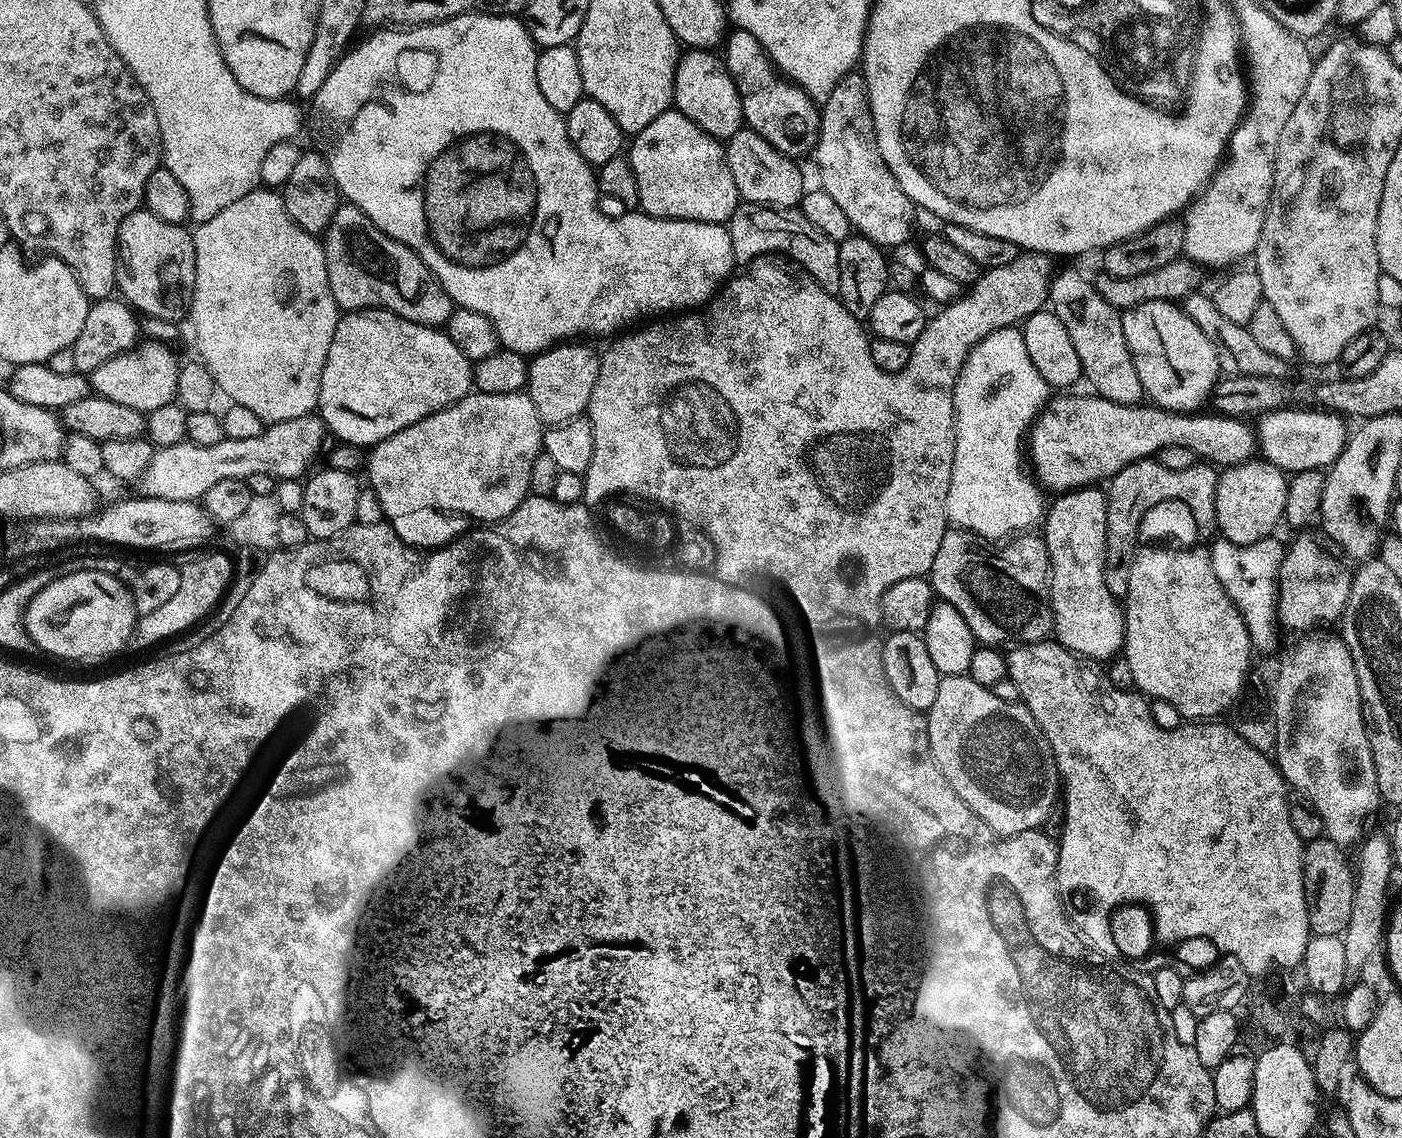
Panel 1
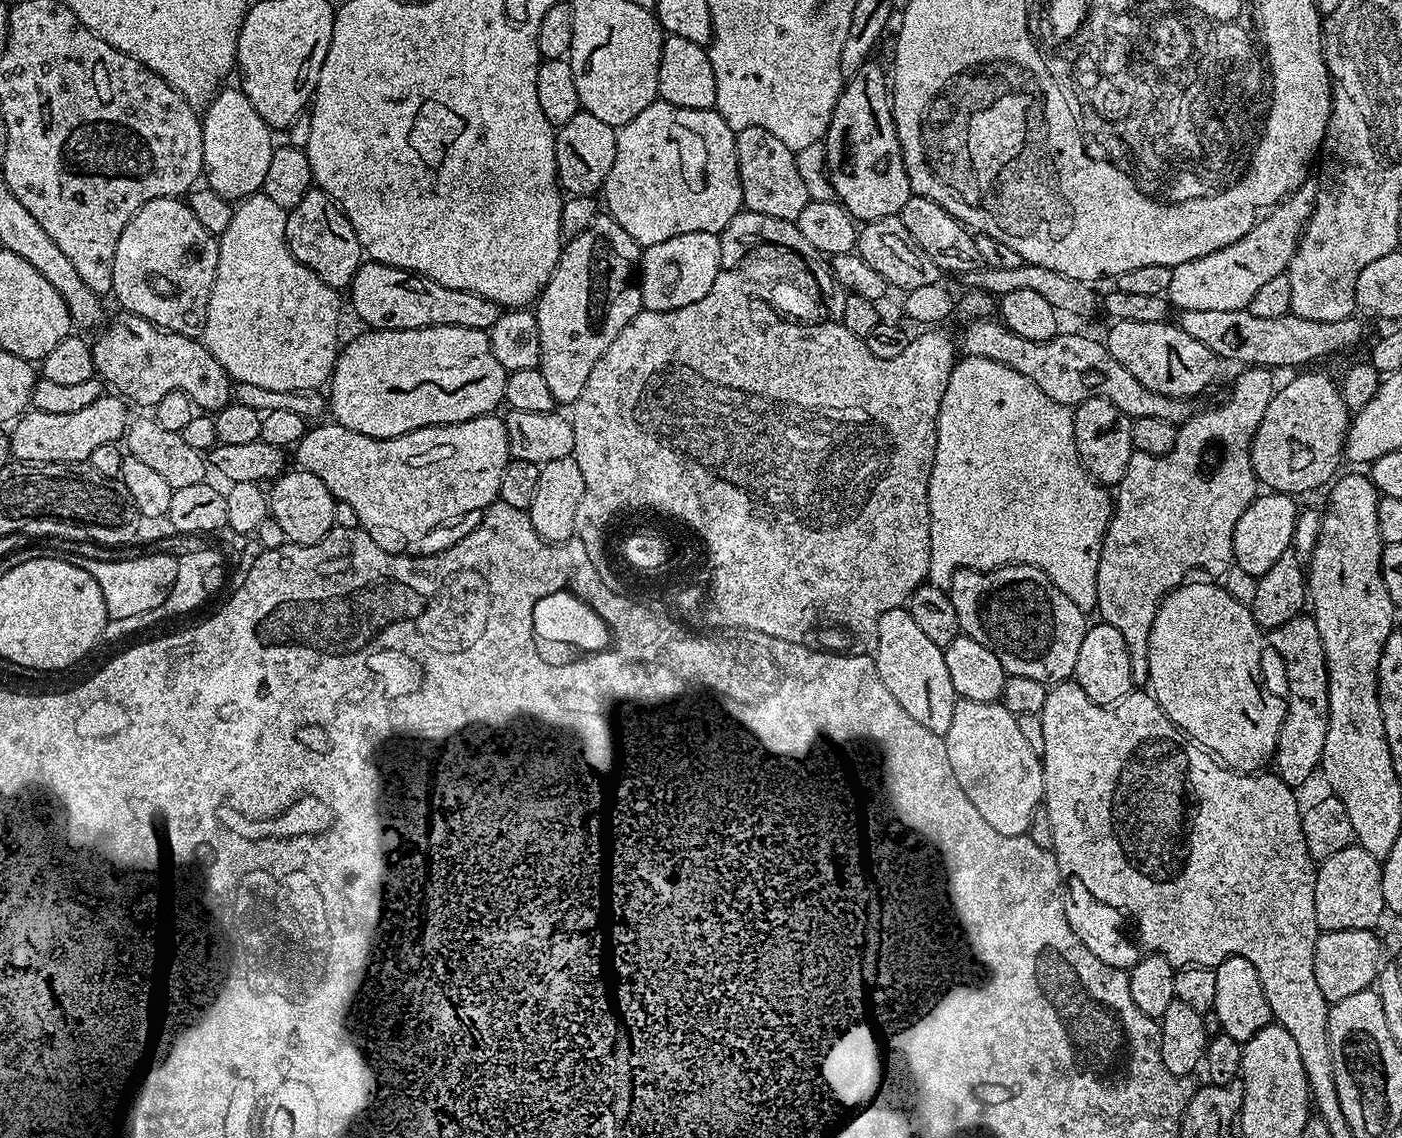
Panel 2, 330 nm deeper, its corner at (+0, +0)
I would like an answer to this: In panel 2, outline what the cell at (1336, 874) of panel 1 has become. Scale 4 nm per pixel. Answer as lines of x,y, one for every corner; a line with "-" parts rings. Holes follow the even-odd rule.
1353,846
1330,854
1330,858
1319,861
1315,869
1314,918
1320,932
1338,930
1375,929
1378,918
1386,910
1382,894
1381,861
1365,848

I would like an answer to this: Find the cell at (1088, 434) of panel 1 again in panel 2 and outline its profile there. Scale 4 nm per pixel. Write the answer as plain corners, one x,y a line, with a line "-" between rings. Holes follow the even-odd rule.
1312,370
1301,371
1296,374
1301,376
1294,377
1285,388
1277,387
1273,391
1270,406
1266,406
1266,414
1252,439
1252,471
1263,487
1265,484
1265,489
1274,492
1297,494
1296,492
1312,492
1320,487
1323,489
1337,475
1336,467
1342,464
1350,411
1344,405
1335,382
1326,373
1308,371

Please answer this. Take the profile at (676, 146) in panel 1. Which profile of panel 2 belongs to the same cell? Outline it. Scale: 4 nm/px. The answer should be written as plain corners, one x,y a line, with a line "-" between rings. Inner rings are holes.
657,99
638,118
634,118
616,134
614,166
602,189
602,200
608,203
607,215
634,238
641,249
666,242
678,234
714,232
719,234
742,210
742,182
736,161
736,133
719,112
711,108
690,110

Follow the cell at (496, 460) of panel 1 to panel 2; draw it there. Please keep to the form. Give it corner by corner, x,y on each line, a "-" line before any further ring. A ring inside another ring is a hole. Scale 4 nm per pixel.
489,414
487,416
479,416
478,418
474,418
473,420
467,420
466,422
462,422
461,424
439,424
438,426
434,426
433,428
419,428
418,430
414,430
410,434
406,434
405,436
395,436
394,438
390,438
389,440
379,440
378,438
370,438
366,434
358,434
354,430
350,430
346,426
342,426
341,424
337,424
335,422
327,422
328,424
321,423
319,426
321,428
316,428
313,430
305,431
304,437
300,440
300,443
295,445
294,453
296,452
296,460
301,469
306,472
312,472
318,478
322,478
322,482
326,482
326,486
328,489
332,491
332,495
336,497
339,502
346,502
353,508
354,514
358,514
358,518
360,519
361,525
363,524
388,524
388,528
400,528
400,532
404,532
404,536
417,536
419,538
420,533
429,532
429,529
433,529
435,525
439,521
448,520
448,517
458,518
459,516
466,516
470,514
471,511
480,511
484,512
485,510
493,507
497,503
500,487
502,486
502,474
506,470
506,466
510,463
510,453
508,451
508,431
506,430
506,426
504,425
504,420
496,414

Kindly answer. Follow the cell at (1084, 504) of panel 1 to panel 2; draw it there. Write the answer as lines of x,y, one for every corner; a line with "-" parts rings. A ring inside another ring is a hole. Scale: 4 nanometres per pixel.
1095,396
1075,405
1072,417
1076,452
1085,472
1101,486
1119,485
1126,474
1126,466
1134,451
1132,446
1132,420
1118,406

